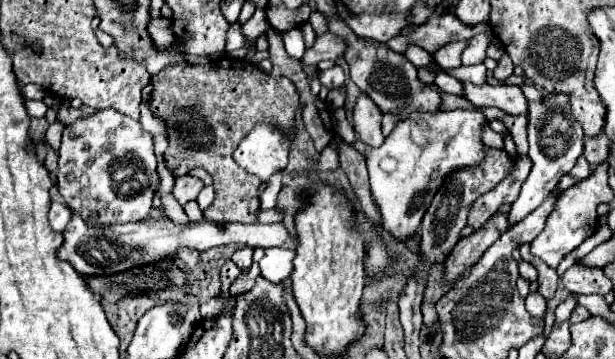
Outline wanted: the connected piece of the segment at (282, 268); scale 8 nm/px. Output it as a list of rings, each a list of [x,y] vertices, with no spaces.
[[[266,248],[264,250],[264,258],[260,260],[260,272],[266,280],[270,282],[284,282],[290,278],[292,272],[292,260],[294,260],[294,252],[292,250],[284,250],[284,248]]]

